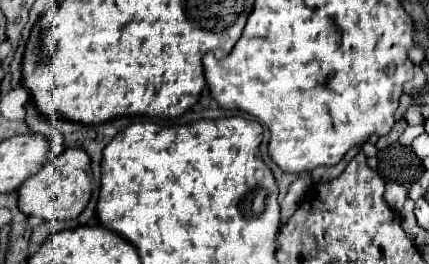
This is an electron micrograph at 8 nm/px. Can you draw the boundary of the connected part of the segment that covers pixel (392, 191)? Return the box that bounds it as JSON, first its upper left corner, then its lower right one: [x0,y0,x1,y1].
[384,182,406,212]

